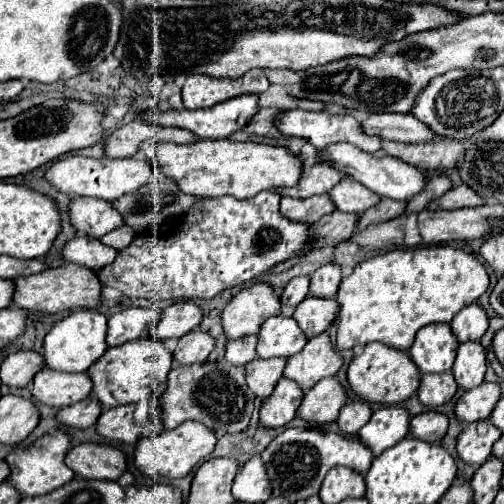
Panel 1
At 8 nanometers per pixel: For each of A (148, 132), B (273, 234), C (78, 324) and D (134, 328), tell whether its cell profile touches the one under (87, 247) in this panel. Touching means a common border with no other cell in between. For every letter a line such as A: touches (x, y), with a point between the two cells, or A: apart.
A: apart
B: touches (109, 263)
C: apart
D: apart

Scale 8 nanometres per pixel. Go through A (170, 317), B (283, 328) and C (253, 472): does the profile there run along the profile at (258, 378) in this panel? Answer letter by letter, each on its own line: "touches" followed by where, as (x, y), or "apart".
A: apart
B: touches (272, 357)
C: apart

